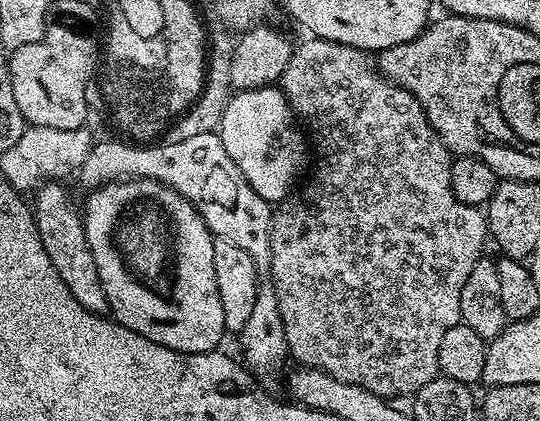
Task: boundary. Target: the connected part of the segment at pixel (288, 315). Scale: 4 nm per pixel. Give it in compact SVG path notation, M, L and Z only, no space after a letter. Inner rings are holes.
M313 35L293 46L288 67L284 67L280 78L280 88L294 116L307 130L314 132L314 141L318 144L318 162L314 165L314 174L306 186L303 184L296 195L281 202L273 210L270 223L270 271L269 280L274 282L276 299L280 303L280 315L284 319L284 335L288 339L289 356L294 357L299 366L316 368L332 375L341 382L364 387L373 394L387 399L413 396L420 387L436 377L439 365L440 339L448 327L456 327L461 322L460 290L464 279L472 275L472 267L484 255L482 244L488 241L486 214L479 206L465 205L456 199L450 182L450 163L452 154L446 144L438 138L438 132L428 124L424 107L404 87L387 81L372 64L372 57L365 49L351 45L341 45L335 41L326 41ZM428 273L434 273L427 285L414 285L418 279Z

